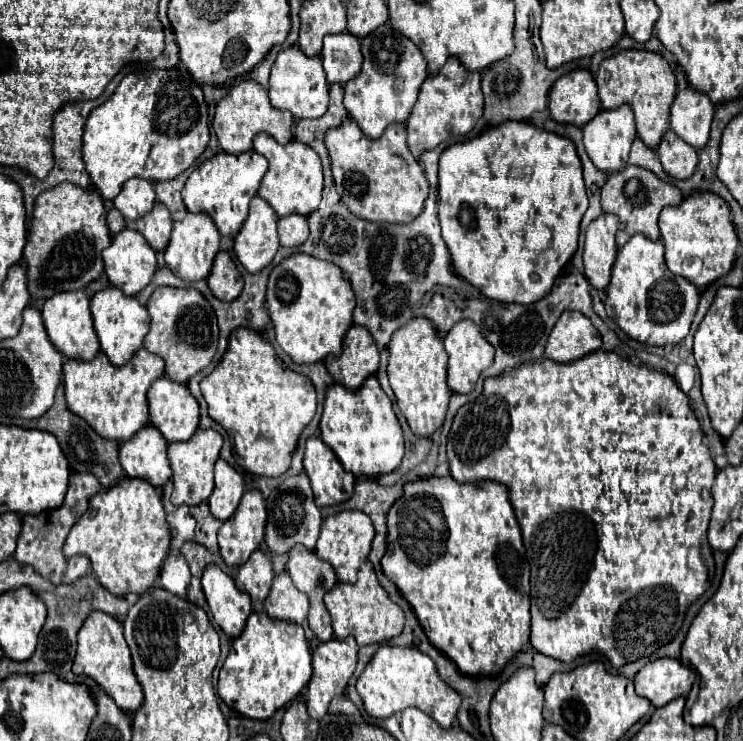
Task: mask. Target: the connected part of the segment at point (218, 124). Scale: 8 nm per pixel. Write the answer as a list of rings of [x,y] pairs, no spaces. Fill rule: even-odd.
[[[240,81],[236,87],[232,87],[228,91],[228,95],[218,101],[216,115],[214,115],[214,121],[212,121],[212,129],[218,137],[218,143],[226,153],[250,151],[252,139],[260,131],[272,135],[278,143],[290,143],[294,139],[292,125],[294,125],[292,113],[274,109],[268,101],[268,91],[254,81]]]

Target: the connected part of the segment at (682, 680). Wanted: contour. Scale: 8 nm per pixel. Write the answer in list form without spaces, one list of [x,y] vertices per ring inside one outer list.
[[[656,659],[656,661],[650,661],[634,677],[636,693],[640,697],[646,697],[654,707],[664,707],[666,703],[670,703],[676,697],[686,697],[690,693],[692,685],[694,685],[694,681],[696,681],[696,675],[692,673],[692,669],[684,667],[678,659]]]

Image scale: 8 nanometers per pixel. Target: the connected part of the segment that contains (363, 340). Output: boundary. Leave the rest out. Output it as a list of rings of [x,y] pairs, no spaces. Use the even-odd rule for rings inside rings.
[[[352,325],[344,337],[344,351],[324,359],[328,373],[346,389],[358,389],[368,375],[374,375],[380,365],[380,355],[374,337],[366,327]]]

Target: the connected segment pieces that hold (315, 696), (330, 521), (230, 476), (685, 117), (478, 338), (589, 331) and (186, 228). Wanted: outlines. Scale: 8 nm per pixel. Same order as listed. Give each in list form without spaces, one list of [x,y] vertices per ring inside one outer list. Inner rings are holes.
[[[346,637],[346,639],[332,639],[326,643],[318,643],[318,647],[312,653],[312,667],[314,667],[314,675],[312,681],[308,685],[308,713],[314,719],[322,719],[330,701],[338,695],[344,693],[354,669],[356,669],[356,657],[358,655],[358,645],[354,641],[354,637]]]
[[[342,511],[338,515],[330,515],[322,523],[322,531],[320,531],[314,553],[322,561],[328,561],[334,567],[338,581],[354,583],[358,567],[366,561],[366,557],[370,553],[372,539],[374,539],[374,527],[372,527],[370,517],[366,517],[366,513],[362,513],[362,511]]]
[[[218,459],[216,469],[214,469],[214,491],[208,499],[210,513],[216,519],[226,521],[228,517],[234,515],[242,493],[244,493],[242,475],[224,459]]]
[[[684,89],[678,91],[672,111],[670,111],[670,129],[690,143],[694,149],[706,147],[710,137],[710,125],[714,115],[714,103],[706,93]]]
[[[470,319],[458,321],[444,337],[448,353],[448,387],[454,393],[472,393],[480,373],[492,363],[494,349]]]
[[[566,311],[556,321],[548,337],[546,357],[558,363],[568,363],[584,355],[590,355],[600,347],[602,347],[602,337],[592,325],[592,321],[578,311]]]
[[[186,213],[186,217],[174,223],[170,243],[164,251],[164,261],[172,269],[172,273],[184,281],[202,281],[208,277],[214,257],[220,251],[220,235],[214,221],[206,213]]]

